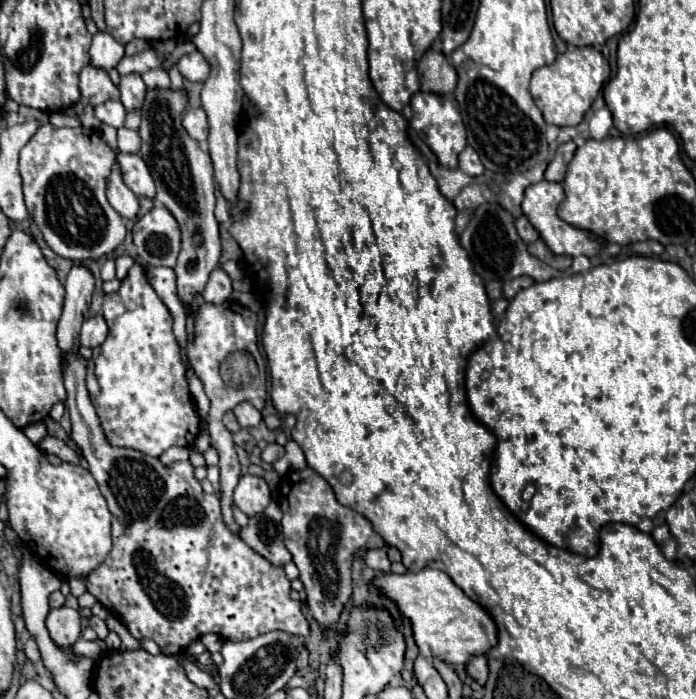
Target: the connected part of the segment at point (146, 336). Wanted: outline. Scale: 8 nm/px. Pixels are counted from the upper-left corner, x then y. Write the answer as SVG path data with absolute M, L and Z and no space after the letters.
M135 263L121 281L119 291L105 295L103 317L109 325L109 335L97 349L97 357L89 361L87 389L97 409L101 429L113 447L131 447L145 455L159 457L173 445L191 447L201 431L201 419L193 405L187 383L187 367L179 355L179 345L173 335L173 317L165 303L157 297L145 277L143 265Z

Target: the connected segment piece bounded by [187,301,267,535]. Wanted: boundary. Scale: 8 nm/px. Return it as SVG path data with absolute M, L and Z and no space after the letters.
M225 301L221 305L213 305L213 303L205 303L201 305L201 309L197 309L195 313L195 327L193 327L193 339L187 341L187 359L189 359L189 365L193 367L195 375L201 379L203 387L205 387L205 393L211 401L211 411L209 411L209 435L213 439L213 447L217 449L219 453L219 485L221 485L221 513L223 513L223 521L225 525L235 533L239 535L239 525L235 523L233 519L233 489L239 481L239 461L237 461L237 455L235 455L235 445L231 439L225 437L225 425L221 421L223 413L231 411L235 405L243 403L243 401L249 401L251 405L255 405L257 409L263 409L265 407L265 397L267 397L267 391L265 391L265 385L259 385L259 387L247 387L247 389L229 389L221 375L219 375L219 365L221 361L233 353L235 349L237 351L249 351L251 355L255 355L255 359L261 359L261 353L259 353L259 347L257 347L257 317L255 313L251 313L247 307L239 305L237 301Z

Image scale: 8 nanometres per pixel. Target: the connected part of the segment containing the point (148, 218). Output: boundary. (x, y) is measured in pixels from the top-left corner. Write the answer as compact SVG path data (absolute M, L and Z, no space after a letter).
M155 205L137 219L131 229L137 255L145 267L173 267L181 249L181 233L177 221L163 207Z

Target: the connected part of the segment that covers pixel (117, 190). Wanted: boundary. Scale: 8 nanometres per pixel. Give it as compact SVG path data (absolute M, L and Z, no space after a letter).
M117 163L111 167L111 173L107 177L107 199L109 199L109 203L113 205L113 209L119 215L123 215L127 219L137 217L137 213L139 213L139 199L125 185L121 167Z

